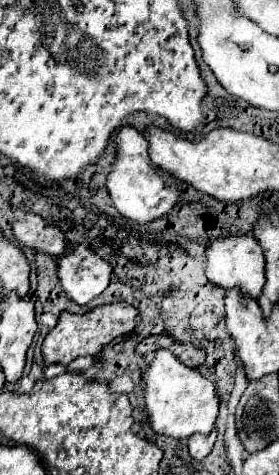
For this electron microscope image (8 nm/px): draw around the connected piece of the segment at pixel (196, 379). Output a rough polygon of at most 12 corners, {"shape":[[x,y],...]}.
{"shape":[[170,350],[142,374],[156,434],[210,434],[216,386]]}

